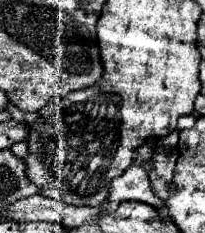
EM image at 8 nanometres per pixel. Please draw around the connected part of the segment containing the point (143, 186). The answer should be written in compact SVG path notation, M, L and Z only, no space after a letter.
M140 164L128 166L124 174L120 174L110 182L108 198L102 204L102 214L116 210L124 200L138 200L138 202L146 202L156 208L162 208L162 200L158 200L158 196L152 194L148 174Z

